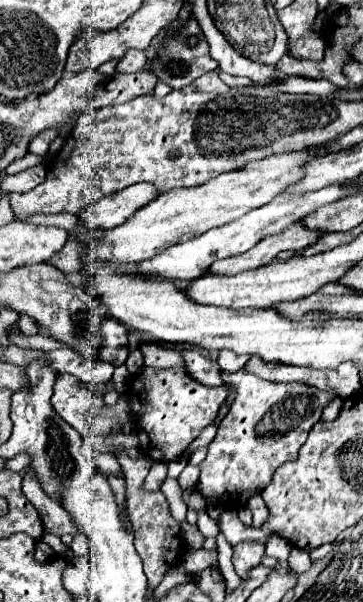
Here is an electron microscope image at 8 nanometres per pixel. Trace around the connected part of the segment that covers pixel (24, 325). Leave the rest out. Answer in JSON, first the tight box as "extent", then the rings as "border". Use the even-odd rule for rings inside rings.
{"extent":[17,314,39,334],"border":[[[21,314],[21,316],[19,316],[19,320],[17,320],[17,326],[19,326],[19,330],[21,330],[23,334],[37,334],[37,332],[39,332],[39,328],[37,328],[37,322],[35,322],[33,318],[25,316],[25,314]]]}

